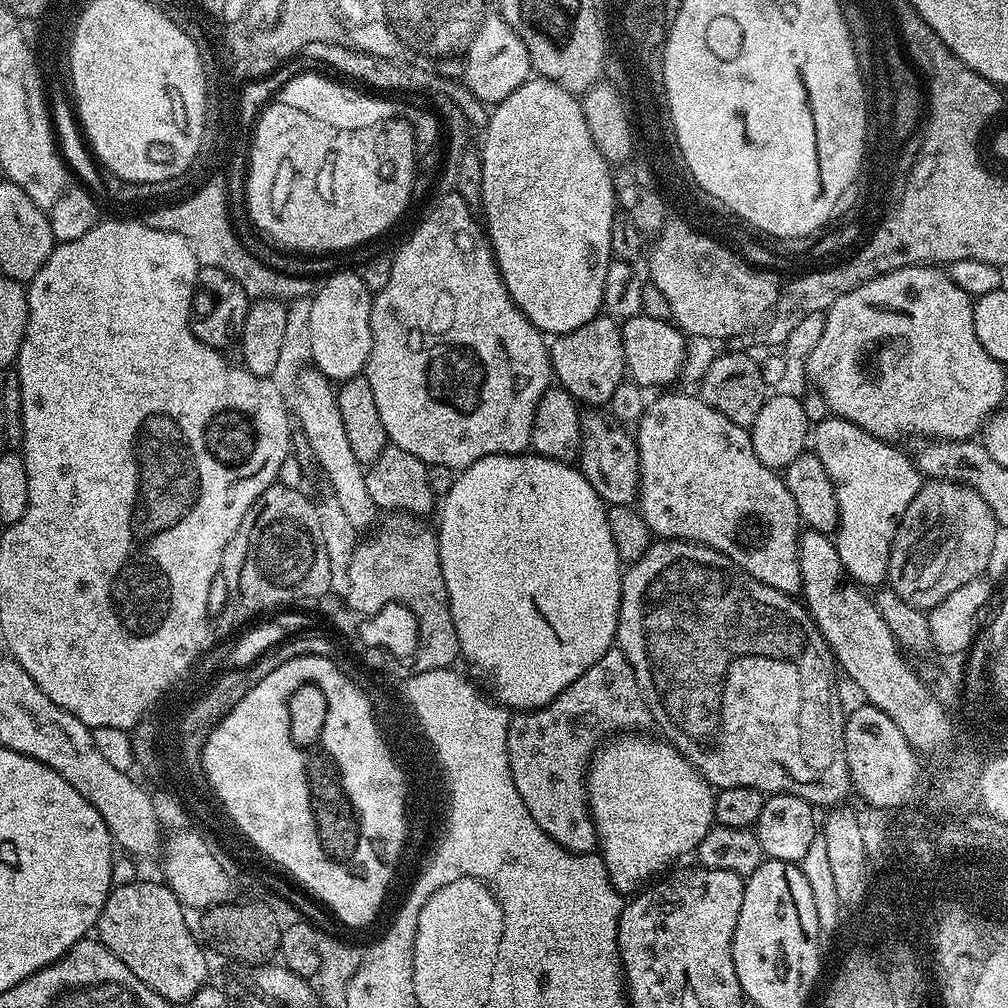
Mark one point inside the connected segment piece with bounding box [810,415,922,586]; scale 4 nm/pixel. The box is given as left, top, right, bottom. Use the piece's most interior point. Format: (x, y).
(874, 482)

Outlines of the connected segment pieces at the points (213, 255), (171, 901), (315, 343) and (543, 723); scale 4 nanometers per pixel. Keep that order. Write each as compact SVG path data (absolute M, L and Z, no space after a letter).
M210 187L205 192L185 195L175 202L177 204L172 204L169 208L154 209L149 216L143 217L142 222L154 230L166 230L186 238L186 242L190 242L190 250L194 250L197 265L226 270L226 274L230 274L230 278L238 281L244 293L250 298L291 302L313 295L314 284L311 279L271 269L263 263L256 252L252 253L236 237L236 232L232 229L232 220L228 217L228 202L230 202L228 194L222 193L217 187Z
M136 880L133 884L117 883L113 887L102 906L102 914L94 925L95 935L100 943L105 944L121 960L126 970L130 970L134 978L150 986L150 990L154 990L172 1006L183 1005L184 1001L198 994L198 990L209 983L208 960L204 957L195 934L188 929L188 920L184 914L186 914L186 908L166 883L155 884L152 880Z
M337 270L327 277L324 285L315 289L311 297L309 334L313 365L332 382L343 382L364 371L372 349L370 310L373 293L366 290L366 282L355 271Z
M618 646L602 654L582 678L570 682L554 702L536 708L532 712L516 712L508 721L508 761L514 786L530 810L530 818L538 822L540 829L558 846L573 854L588 854L597 847L596 827L588 811L588 766L594 753L609 738L617 734L632 734L644 730L650 724L648 704L638 686L634 666Z

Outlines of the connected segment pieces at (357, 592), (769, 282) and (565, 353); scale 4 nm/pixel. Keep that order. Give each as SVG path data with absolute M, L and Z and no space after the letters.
M396 514L393 517L393 520L386 521L374 534L366 537L353 550L349 560L347 557L347 567L348 564L352 567L352 581L348 584L346 600L360 618L376 615L390 603L406 605L417 618L416 641L419 649L424 650L428 646L432 656L439 652L457 653L460 643L457 640L457 630L454 629L453 615L450 614L446 580L442 575L439 537L433 529L431 531L423 521L411 514Z
M672 218L665 223L663 230L656 233L647 249L647 279L662 292L667 302L670 302L671 319L675 326L689 337L701 336L723 342L731 336L740 336L751 324L759 325L780 296L778 283L776 284L775 278L772 277L775 275L757 270L751 263L741 259L735 251L732 253L730 249L723 247L726 246L721 241L712 240L699 227L693 226L683 218Z
M601 314L586 322L586 326L578 326L578 330L555 337L551 341L550 355L555 379L559 387L566 389L581 405L607 405L614 390L626 380L620 327L611 315Z

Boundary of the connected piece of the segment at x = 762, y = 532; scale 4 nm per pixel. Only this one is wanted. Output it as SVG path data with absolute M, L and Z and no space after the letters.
M672 392L669 396L660 396L647 405L636 429L638 430L635 430L634 437L640 459L638 511L644 515L646 526L650 526L652 533L665 540L686 540L702 544L705 548L713 548L716 552L721 552L726 558L733 560L742 570L749 572L755 580L779 592L796 594L803 589L804 579L802 570L798 566L798 542L802 531L798 506L794 506L794 498L790 498L790 490L784 485L783 475L777 469L762 466L758 454L754 454L752 434L745 425L730 422L730 418L718 414L718 410L710 407L705 400L700 399L699 395L687 396L684 392Z

